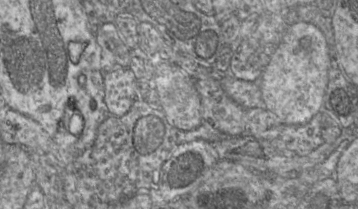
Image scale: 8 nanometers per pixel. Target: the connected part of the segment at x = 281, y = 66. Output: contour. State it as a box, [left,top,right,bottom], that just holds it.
[259,20,330,125]

